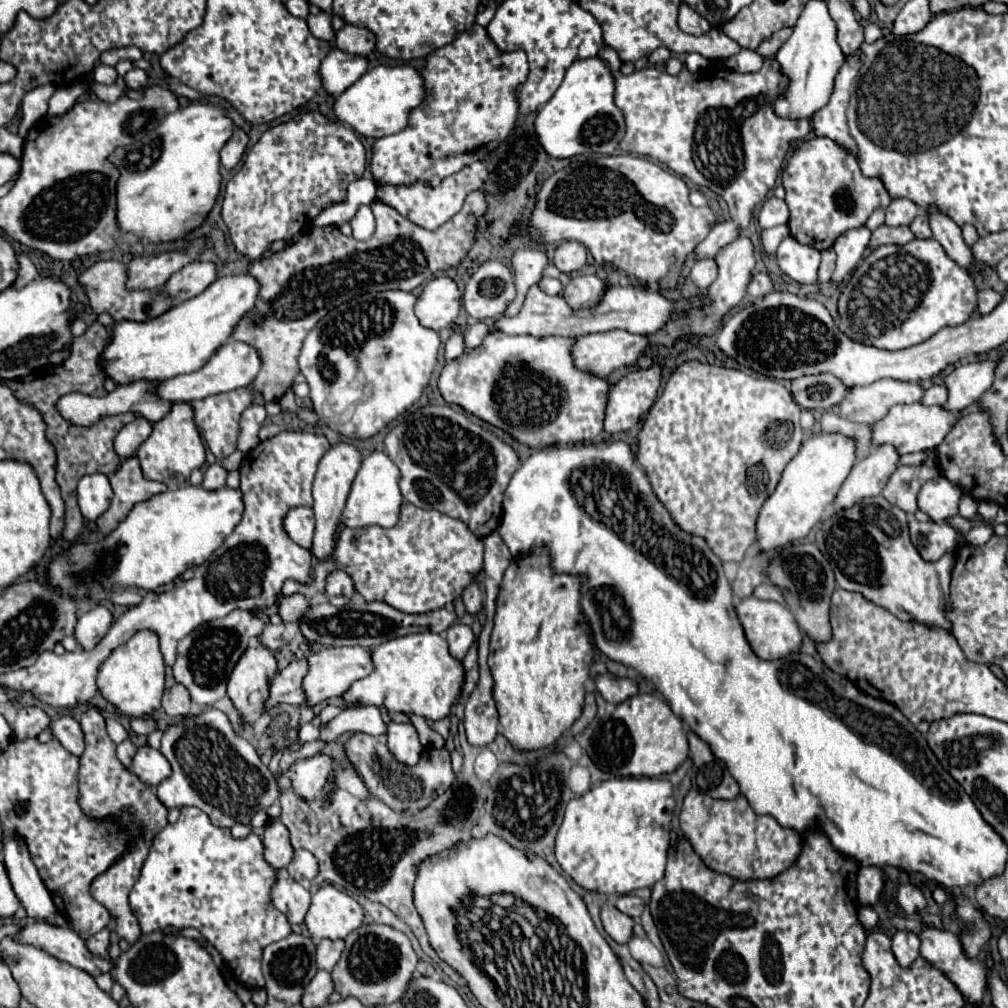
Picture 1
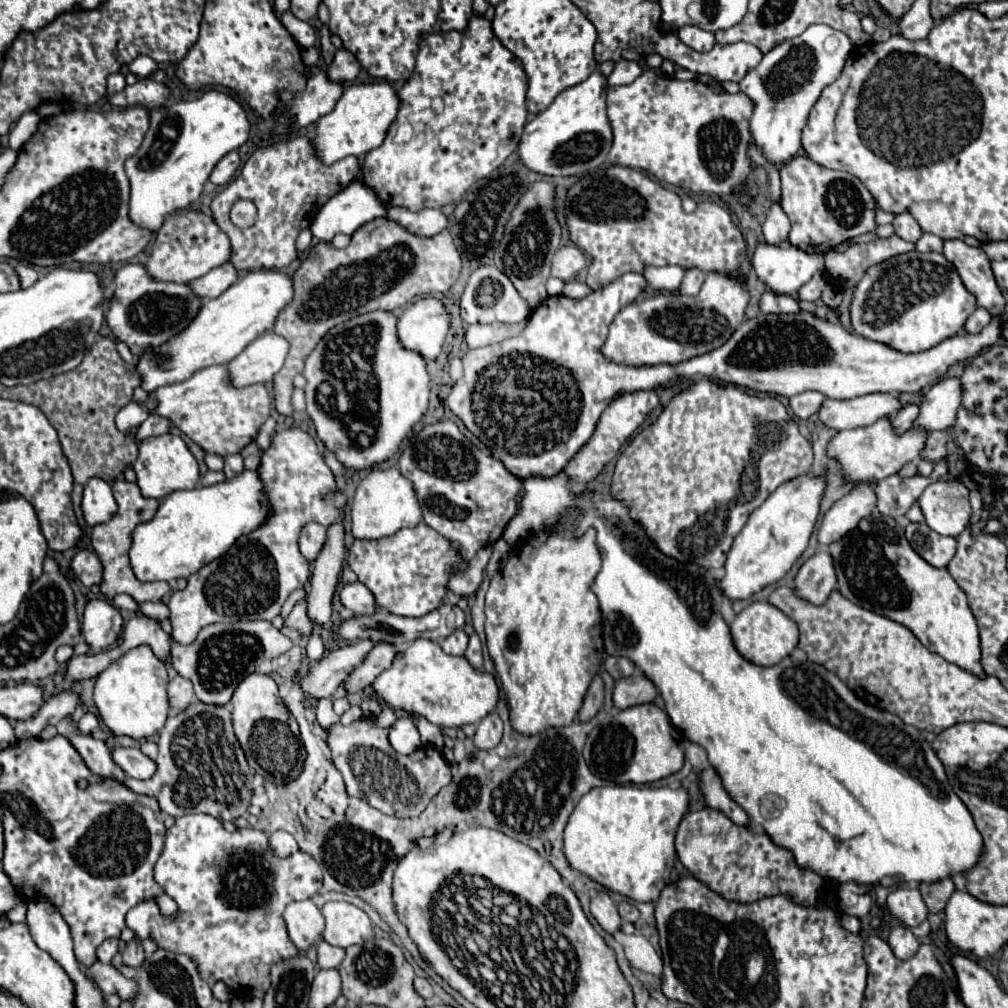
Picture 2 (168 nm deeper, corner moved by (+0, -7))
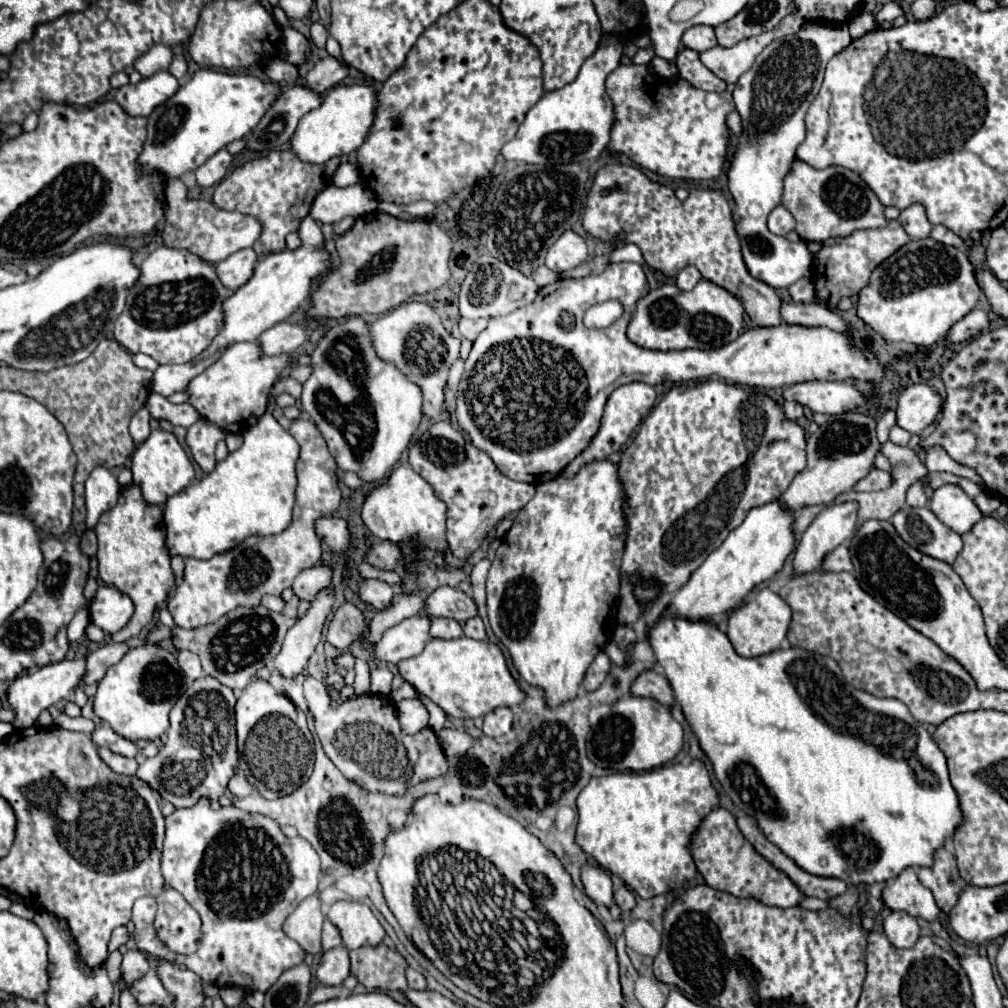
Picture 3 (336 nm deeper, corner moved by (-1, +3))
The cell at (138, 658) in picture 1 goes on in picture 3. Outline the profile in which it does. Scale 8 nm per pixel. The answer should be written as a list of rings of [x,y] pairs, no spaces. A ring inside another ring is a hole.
[[[154,644],[136,646],[98,682],[94,714],[126,740],[158,740],[168,730],[168,714],[184,690],[184,674],[174,654]]]

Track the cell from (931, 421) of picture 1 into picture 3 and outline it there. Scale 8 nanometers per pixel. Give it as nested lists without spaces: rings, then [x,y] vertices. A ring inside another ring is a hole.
[[[844,412],[840,416],[830,416],[818,432],[810,434],[806,442],[806,468],[796,474],[792,484],[780,496],[780,506],[784,510],[796,512],[804,506],[822,504],[828,506],[842,492],[848,492],[860,478],[864,478],[874,468],[874,456],[880,450],[876,440],[876,420],[856,412]]]

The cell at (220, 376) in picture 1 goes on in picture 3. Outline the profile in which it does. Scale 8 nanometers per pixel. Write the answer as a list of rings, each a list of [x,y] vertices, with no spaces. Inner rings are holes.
[[[280,322],[270,330],[266,330],[258,342],[268,356],[276,356],[276,354],[294,354],[296,350],[300,350],[306,338],[308,334],[300,324]]]

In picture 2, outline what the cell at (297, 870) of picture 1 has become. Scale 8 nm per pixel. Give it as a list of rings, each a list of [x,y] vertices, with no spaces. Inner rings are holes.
[[[187,814],[187,816],[177,818],[175,826],[167,830],[163,852],[155,864],[155,882],[165,890],[167,896],[171,896],[177,902],[179,910],[175,916],[163,916],[153,898],[143,900],[127,912],[127,926],[139,938],[153,938],[159,944],[159,948],[191,956],[197,962],[201,976],[209,984],[223,980],[231,988],[231,992],[239,998],[253,998],[253,996],[263,998],[267,988],[271,986],[269,968],[279,960],[293,958],[299,954],[287,934],[287,926],[281,916],[285,906],[293,900],[313,898],[319,892],[321,880],[323,880],[323,872],[319,870],[319,864],[309,854],[295,852],[285,860],[281,860],[277,856],[275,856],[275,860],[273,858],[267,860],[265,858],[267,852],[269,852],[267,834],[261,830],[239,828],[239,832],[227,832],[223,828],[221,820],[207,816],[207,814]],[[259,848],[261,848],[261,864],[265,864],[265,870],[269,868],[269,874],[263,872],[263,868],[259,864]],[[241,864],[243,864],[243,868],[247,868],[247,872],[251,872],[249,866],[253,864],[255,874],[259,870],[261,878],[265,876],[267,890],[235,890],[235,888],[239,888],[235,882],[241,874],[239,872]]]

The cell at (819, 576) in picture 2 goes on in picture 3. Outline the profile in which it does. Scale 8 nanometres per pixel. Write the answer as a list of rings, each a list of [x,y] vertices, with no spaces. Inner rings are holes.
[[[838,546],[834,552],[830,552],[824,558],[822,564],[824,572],[842,572],[842,570],[852,570],[852,560],[850,560],[850,552],[846,546]]]

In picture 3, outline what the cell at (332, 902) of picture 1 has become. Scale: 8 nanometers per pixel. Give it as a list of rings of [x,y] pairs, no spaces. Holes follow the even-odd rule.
[[[340,900],[330,908],[328,920],[332,920],[342,934],[342,942],[348,950],[362,946],[380,946],[386,932],[366,904]]]

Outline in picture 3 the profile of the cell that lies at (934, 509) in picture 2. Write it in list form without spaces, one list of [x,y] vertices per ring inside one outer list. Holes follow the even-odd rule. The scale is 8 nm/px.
[[[946,484],[934,490],[934,496],[930,500],[930,510],[938,516],[940,522],[944,522],[960,536],[984,518],[974,500],[960,486],[954,484]]]

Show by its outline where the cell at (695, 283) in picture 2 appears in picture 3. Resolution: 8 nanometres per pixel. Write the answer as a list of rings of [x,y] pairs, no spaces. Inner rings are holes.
[[[688,266],[688,268],[684,268],[684,270],[680,270],[678,272],[678,276],[676,276],[676,286],[680,288],[680,290],[692,290],[698,282],[700,282],[700,272],[696,270],[696,268],[692,268],[692,266]]]

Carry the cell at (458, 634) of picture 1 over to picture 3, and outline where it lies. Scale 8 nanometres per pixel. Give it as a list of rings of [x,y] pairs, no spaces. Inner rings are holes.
[[[434,618],[432,626],[430,626],[430,636],[432,638],[444,638],[444,640],[460,638],[462,626],[452,618]]]

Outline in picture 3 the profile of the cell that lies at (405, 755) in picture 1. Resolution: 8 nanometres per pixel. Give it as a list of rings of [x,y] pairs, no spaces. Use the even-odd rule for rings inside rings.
[[[416,698],[402,700],[396,706],[398,706],[398,720],[406,734],[416,734],[418,730],[428,726],[428,710],[420,700]]]

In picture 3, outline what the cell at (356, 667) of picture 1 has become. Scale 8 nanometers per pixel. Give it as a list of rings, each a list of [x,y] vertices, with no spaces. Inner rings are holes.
[[[416,614],[400,624],[388,628],[382,640],[376,644],[376,658],[388,664],[398,664],[404,658],[412,658],[424,650],[430,634],[430,616]]]

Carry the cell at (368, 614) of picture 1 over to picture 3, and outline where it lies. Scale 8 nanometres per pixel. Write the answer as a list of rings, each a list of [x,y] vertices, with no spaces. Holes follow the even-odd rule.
[[[440,586],[432,594],[428,594],[424,614],[428,614],[430,618],[444,616],[444,618],[454,618],[458,622],[464,622],[468,618],[478,616],[478,608],[474,598],[470,598],[468,594],[450,586]]]

